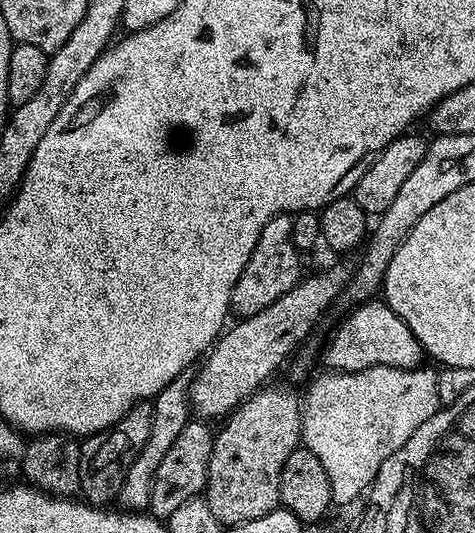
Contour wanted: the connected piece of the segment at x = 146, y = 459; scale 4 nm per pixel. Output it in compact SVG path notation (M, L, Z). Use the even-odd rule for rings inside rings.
M181 375L170 382L157 396L153 398L152 414L154 421L151 423L150 435L143 444L142 451L135 456L134 463L130 465L126 479L123 480L122 489L117 497L117 504L127 512L140 513L148 509L150 495L153 491L153 477L162 463L163 456L170 451L174 440L178 439L182 427L188 425L192 409L188 399L190 381L187 376Z

